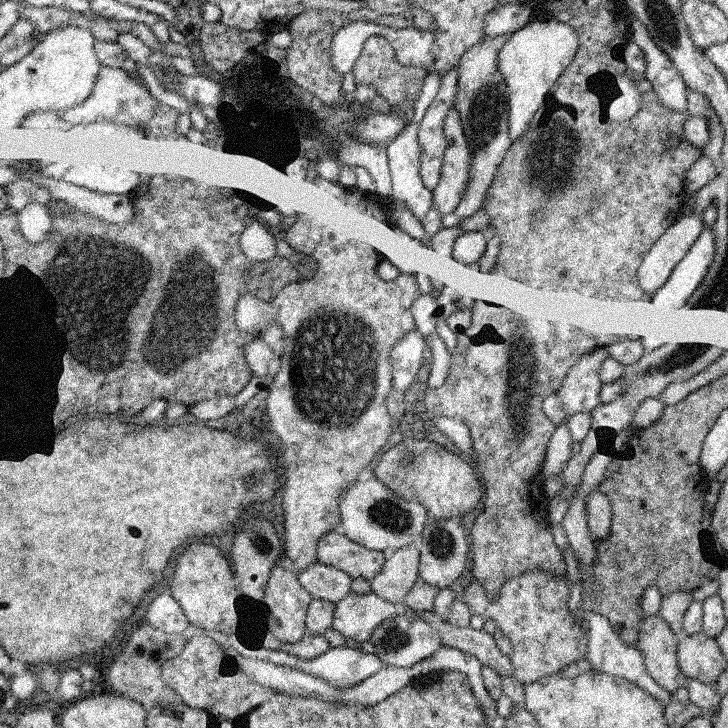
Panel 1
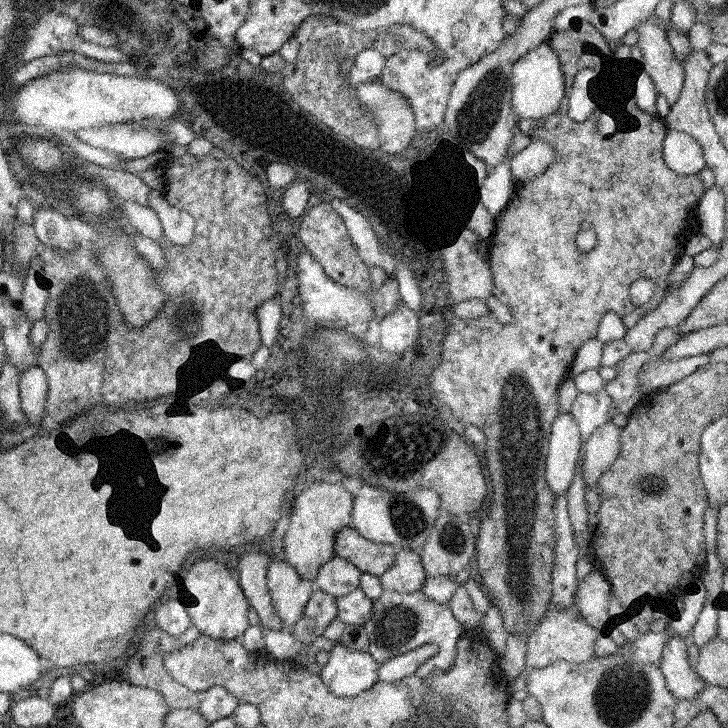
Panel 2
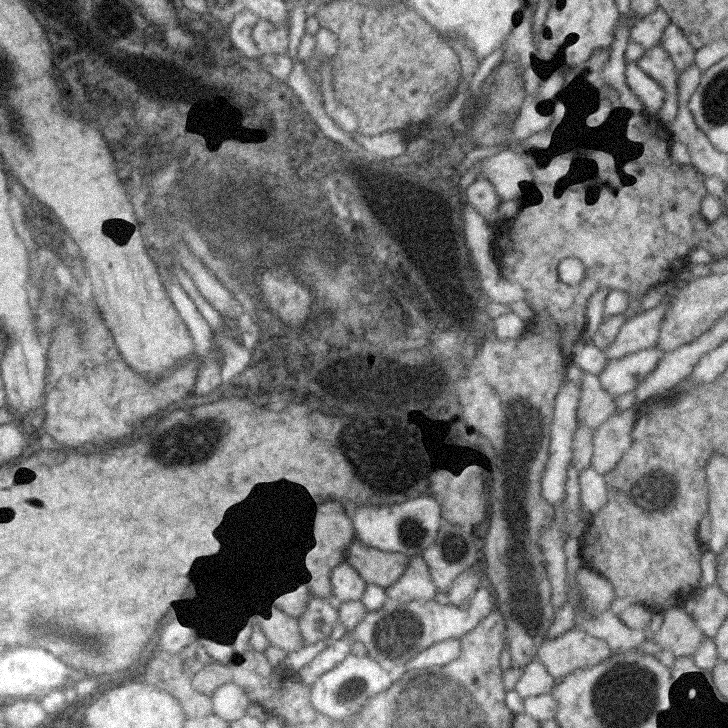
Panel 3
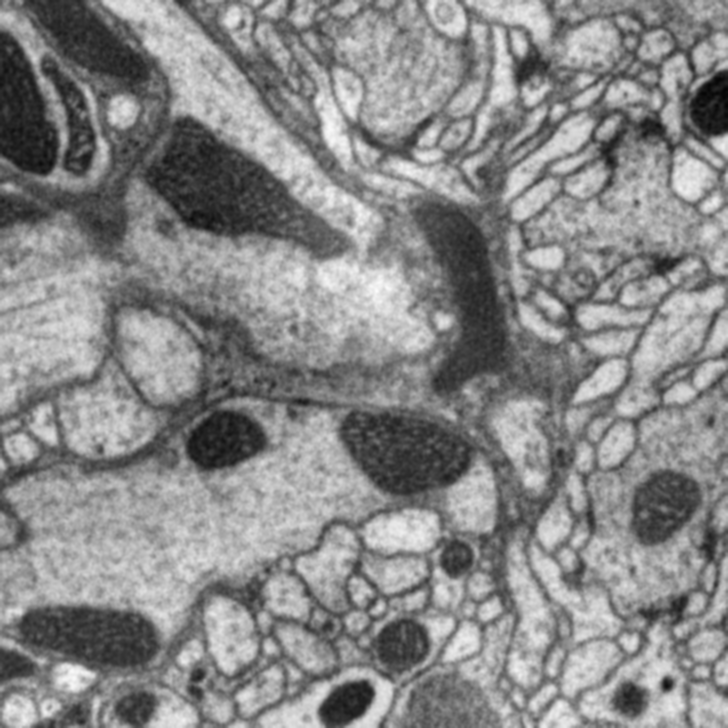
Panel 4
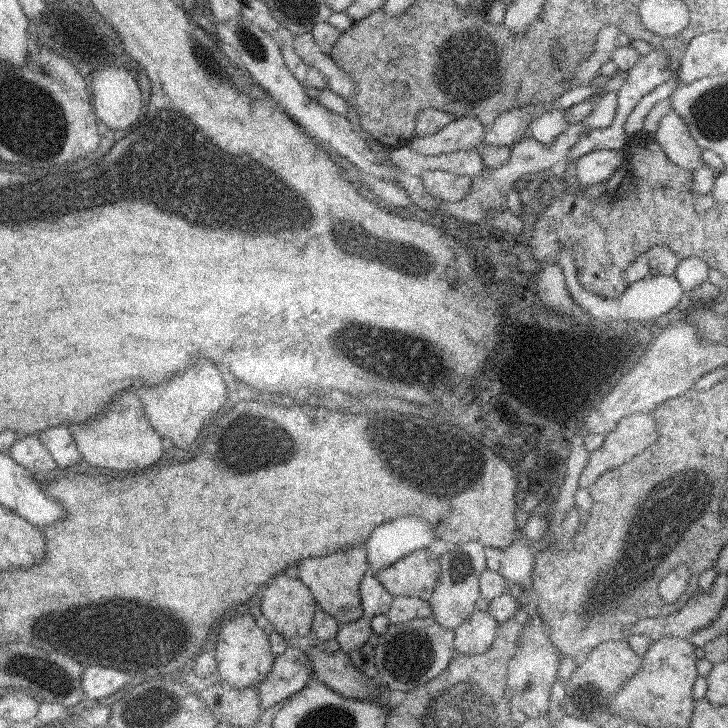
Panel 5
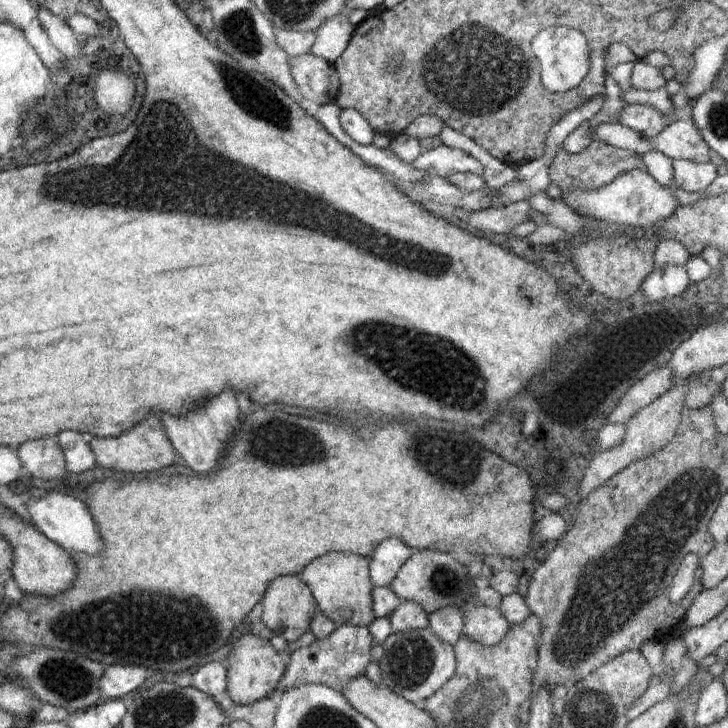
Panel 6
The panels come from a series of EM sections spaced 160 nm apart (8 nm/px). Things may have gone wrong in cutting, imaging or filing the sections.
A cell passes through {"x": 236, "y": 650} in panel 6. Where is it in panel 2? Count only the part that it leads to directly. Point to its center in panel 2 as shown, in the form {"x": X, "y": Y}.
{"x": 216, "y": 604}

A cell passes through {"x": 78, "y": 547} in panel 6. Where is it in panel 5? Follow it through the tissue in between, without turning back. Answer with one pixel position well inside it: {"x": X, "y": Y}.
{"x": 11, "y": 486}

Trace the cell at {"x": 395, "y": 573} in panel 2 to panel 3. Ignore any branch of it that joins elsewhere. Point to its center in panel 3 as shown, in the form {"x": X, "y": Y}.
{"x": 417, "y": 584}

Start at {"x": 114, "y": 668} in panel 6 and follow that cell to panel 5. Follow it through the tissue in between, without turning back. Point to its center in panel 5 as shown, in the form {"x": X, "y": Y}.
{"x": 98, "y": 682}

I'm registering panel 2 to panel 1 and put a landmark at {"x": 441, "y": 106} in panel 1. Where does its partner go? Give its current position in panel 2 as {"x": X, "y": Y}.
{"x": 436, "y": 123}

